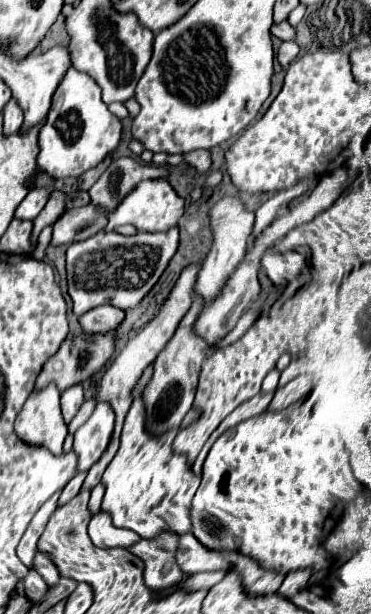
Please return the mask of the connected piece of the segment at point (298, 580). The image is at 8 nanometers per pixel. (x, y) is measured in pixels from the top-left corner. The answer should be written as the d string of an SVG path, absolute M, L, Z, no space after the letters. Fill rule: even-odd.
M297 570L297 574L287 574L281 588L279 588L279 594L285 598L293 598L293 594L301 592L307 586L309 576L311 576L309 570Z

